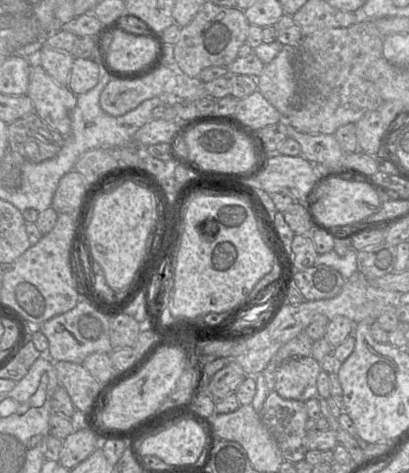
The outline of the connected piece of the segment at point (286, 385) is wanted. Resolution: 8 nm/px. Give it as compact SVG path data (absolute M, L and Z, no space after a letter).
M312 356L290 358L279 364L276 371L276 391L284 399L306 402L317 396L320 363Z

